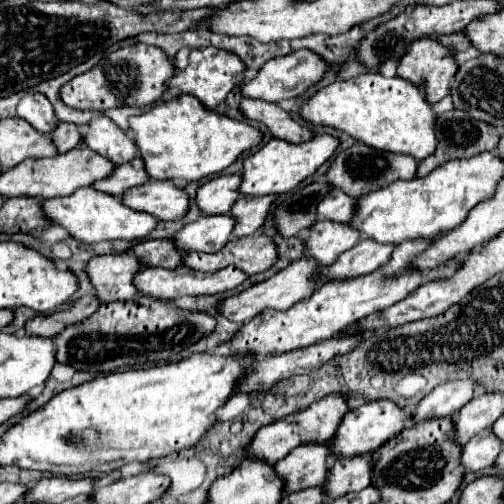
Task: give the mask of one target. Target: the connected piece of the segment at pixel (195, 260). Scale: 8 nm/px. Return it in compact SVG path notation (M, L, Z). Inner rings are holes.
M248 235L240 239L232 239L218 253L188 253L184 265L196 271L220 271L228 265L242 269L248 275L268 271L278 261L276 243L268 235Z

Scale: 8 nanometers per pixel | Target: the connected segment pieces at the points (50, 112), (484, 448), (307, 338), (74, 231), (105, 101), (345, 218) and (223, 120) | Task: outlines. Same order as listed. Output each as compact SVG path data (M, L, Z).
M26 93L20 99L16 113L42 133L52 133L58 125L54 107L42 93Z
M490 429L484 433L478 433L466 443L466 447L462 447L462 467L474 473L484 467L490 467L498 457L500 449L502 449L502 443L490 433Z
M436 235L432 239L404 241L394 249L392 259L386 265L382 265L380 269L376 269L374 273L360 275L360 277L354 277L354 279L328 281L322 287L318 287L316 293L310 299L298 301L296 305L292 305L286 311L270 309L270 311L260 313L252 321L248 321L240 329L240 333L236 333L236 337L232 337L230 343L234 347L234 353L256 353L256 355L286 353L286 351L294 351L294 349L300 349L300 347L308 347L312 343L326 341L326 339L334 337L336 333L342 333L350 325L362 321L364 317L374 315L374 313L378 313L382 309L388 309L390 305L402 301L412 291L416 291L420 285L452 277L452 273L456 273L456 269L462 267L462 261L456 259L456 257L448 259L446 263L442 263L434 269L428 269L428 271L412 269L412 261L420 253L424 253L430 245L434 245L438 239L440 239L440 235Z
M82 187L68 197L44 199L42 207L48 219L60 223L64 229L68 229L72 237L84 243L100 243L100 241L116 241L116 239L140 241L158 225L158 219L152 217L150 213L126 207L120 197L98 191L94 187Z
M144 43L124 45L110 55L106 55L98 65L90 71L74 77L60 91L62 101L74 109L90 109L90 111L106 111L110 107L90 107L90 105L134 105L144 107L156 103L166 91L166 81L176 73L172 59L164 53L164 49Z
M334 189L324 201L320 201L318 217L320 219L332 219L332 221L350 223L352 217L356 215L356 209L358 209L358 199L346 195L340 189Z
M180 95L174 97L172 101L160 103L156 107L152 107L148 113L138 115L138 117L130 117L130 127L136 131L136 145L140 151L140 157L146 163L146 171L150 179L182 179L182 181L200 181L204 177L212 177L216 173L220 173L222 169L230 167L244 151L258 147L262 143L262 131L232 119L228 115L216 113L212 109L204 109L204 105L194 97L194 95Z

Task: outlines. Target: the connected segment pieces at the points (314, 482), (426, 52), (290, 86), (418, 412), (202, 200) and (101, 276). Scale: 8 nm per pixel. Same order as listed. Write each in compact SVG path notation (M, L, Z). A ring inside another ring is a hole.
M300 445L274 465L274 471L284 483L284 495L302 491L306 487L320 487L330 465L328 447Z
M420 37L400 59L396 75L412 83L426 81L428 101L438 103L450 93L450 81L456 71L458 63L454 61L454 51L450 47L442 45L434 37Z
M298 49L296 53L268 61L268 65L264 65L252 81L242 85L242 95L252 97L252 99L272 101L272 103L284 101L284 99L294 99L294 97L302 95L308 87L316 85L326 75L328 69L330 69L330 63L322 55L312 53L310 49Z
M448 381L438 385L432 393L428 393L414 409L412 409L412 421L426 421L436 417L448 417L460 409L460 405L466 405L474 395L476 383L466 381Z
M220 175L220 177L210 179L196 193L198 207L206 215L230 213L232 205L240 197L240 183L242 183L240 175Z
M134 253L96 255L86 265L88 277L92 279L102 303L134 299L138 295L134 277L142 269L146 269L146 265L138 261Z

